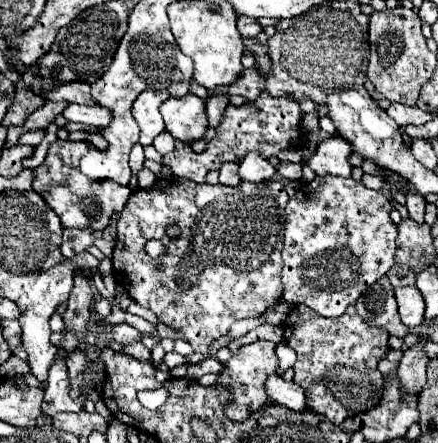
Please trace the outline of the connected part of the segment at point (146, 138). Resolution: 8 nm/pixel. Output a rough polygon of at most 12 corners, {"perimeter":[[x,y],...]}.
{"perimeter":[[143,90],[133,104],[141,144],[165,130],[159,106],[169,90]]}

